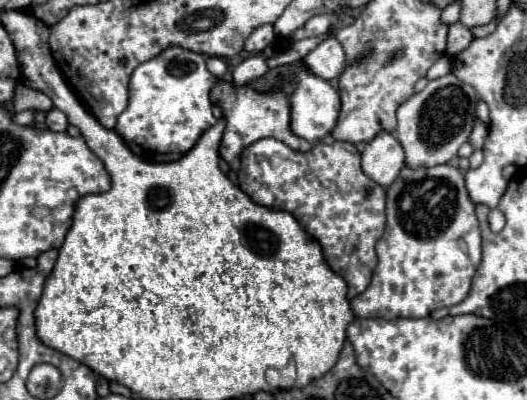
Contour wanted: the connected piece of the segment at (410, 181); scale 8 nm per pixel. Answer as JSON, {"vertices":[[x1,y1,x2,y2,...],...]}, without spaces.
{"vertices":[[433,166,429,170,403,168,399,178,387,190,387,226,383,240,377,242,379,264,369,288,351,300,351,310,359,318,423,318,433,310,459,304,471,290,471,278,481,262,481,230,475,216,475,204,469,200,463,174,449,166]]}

